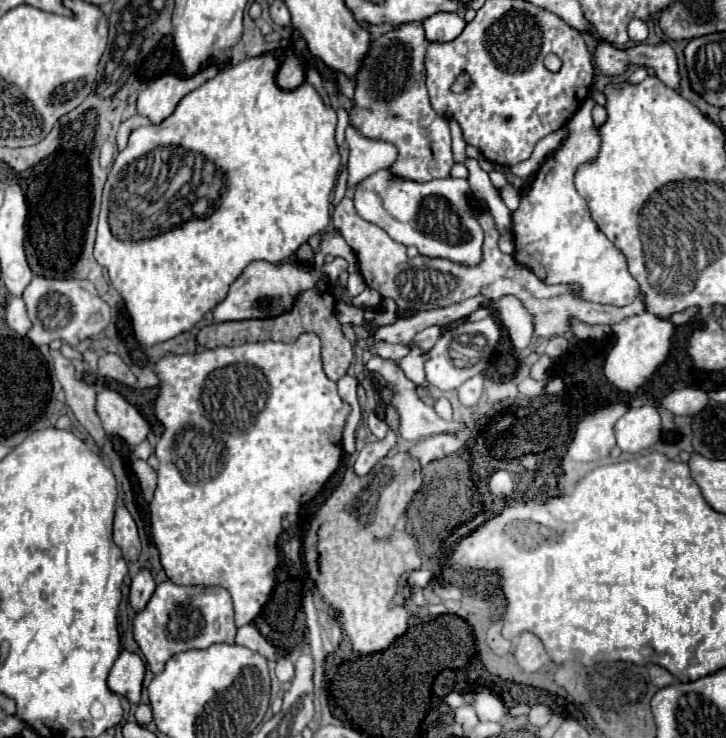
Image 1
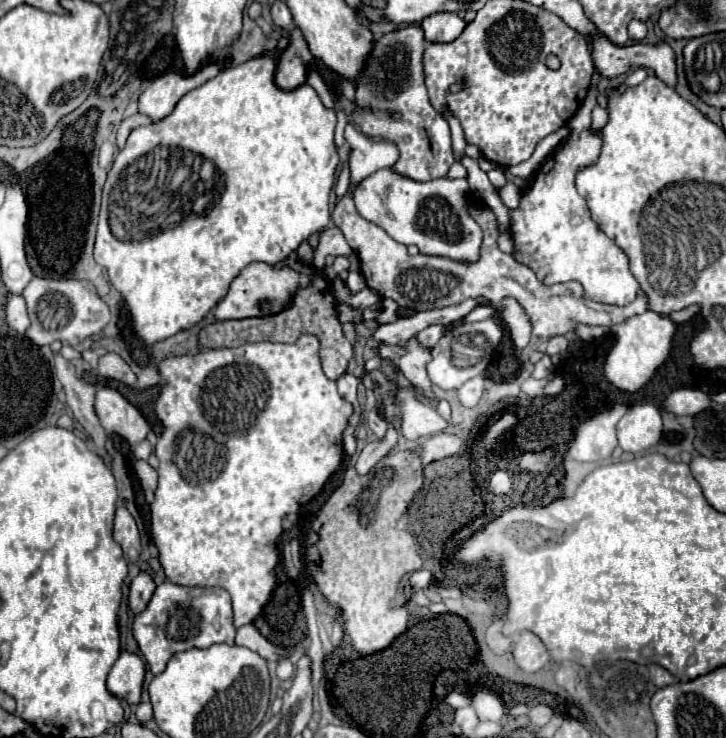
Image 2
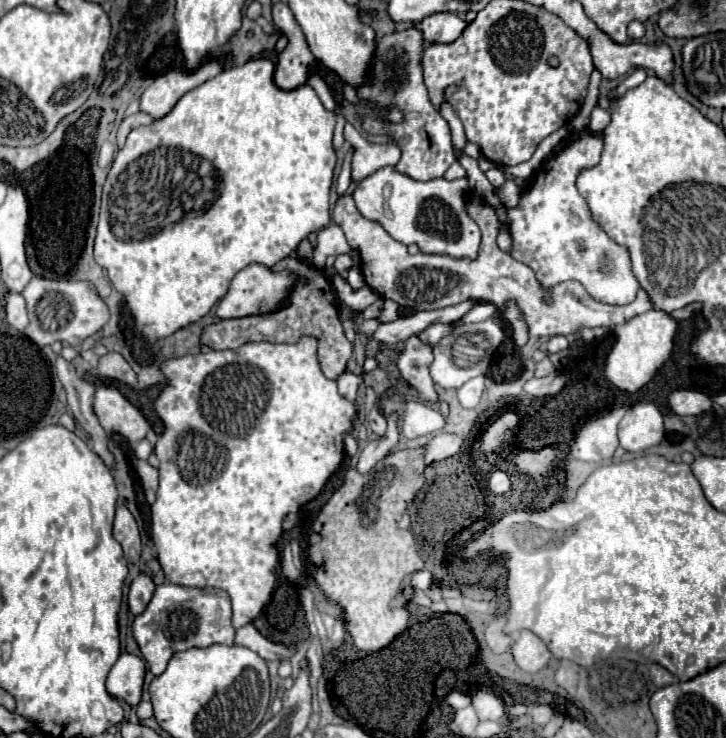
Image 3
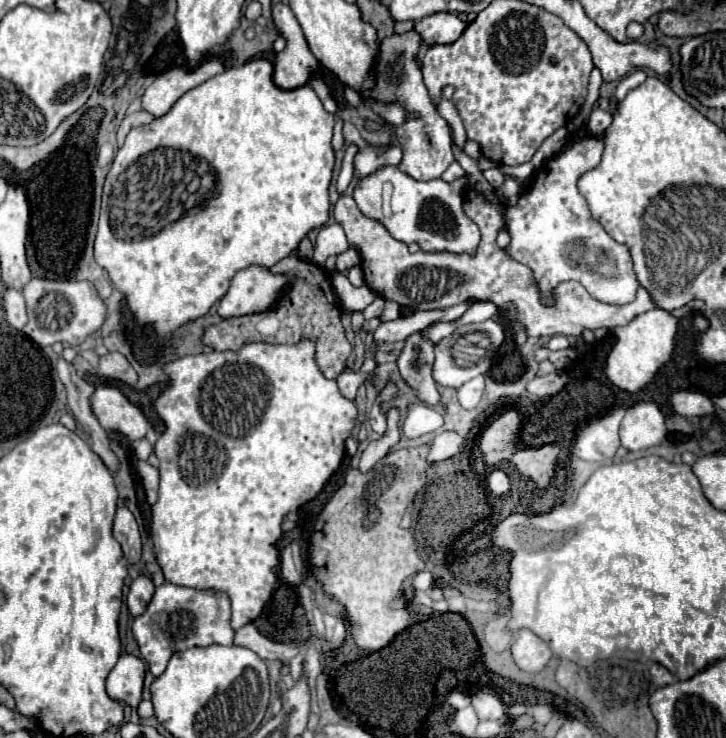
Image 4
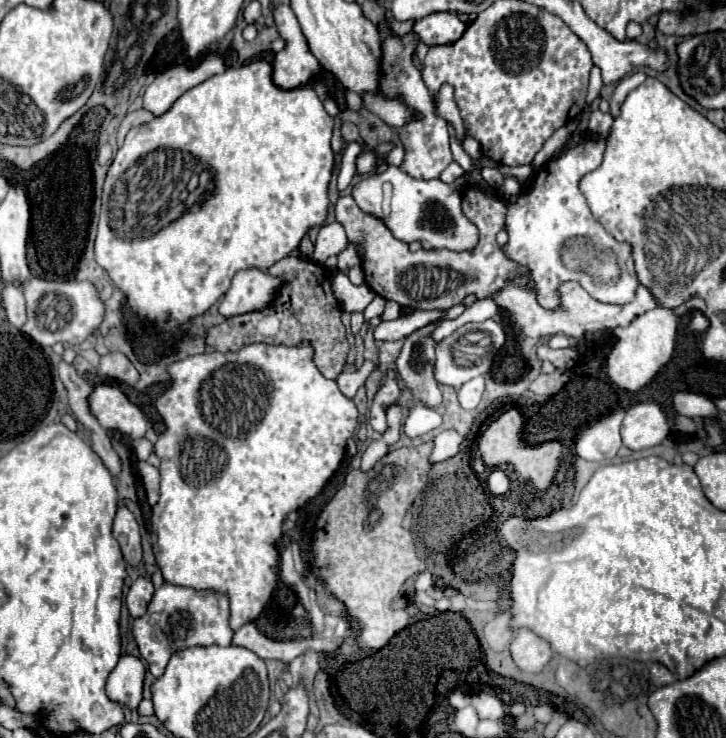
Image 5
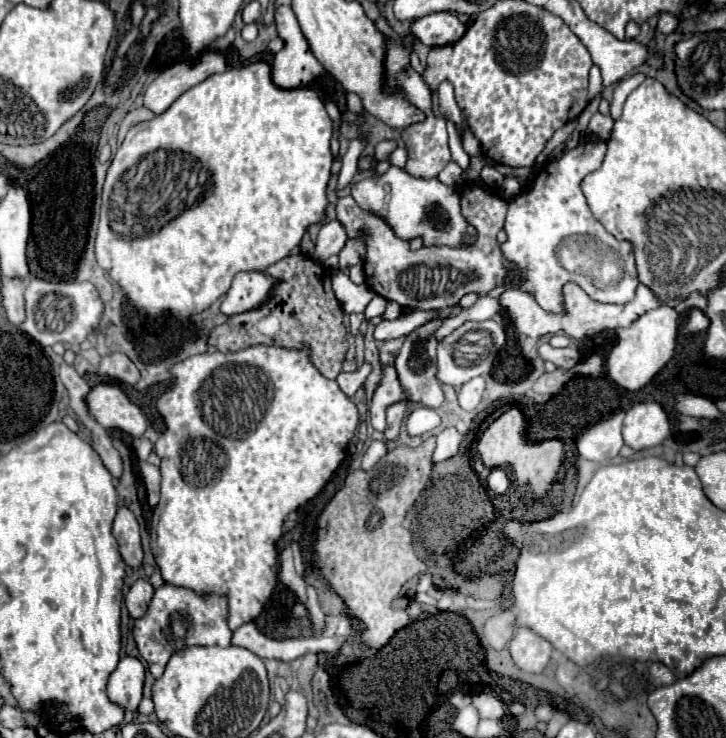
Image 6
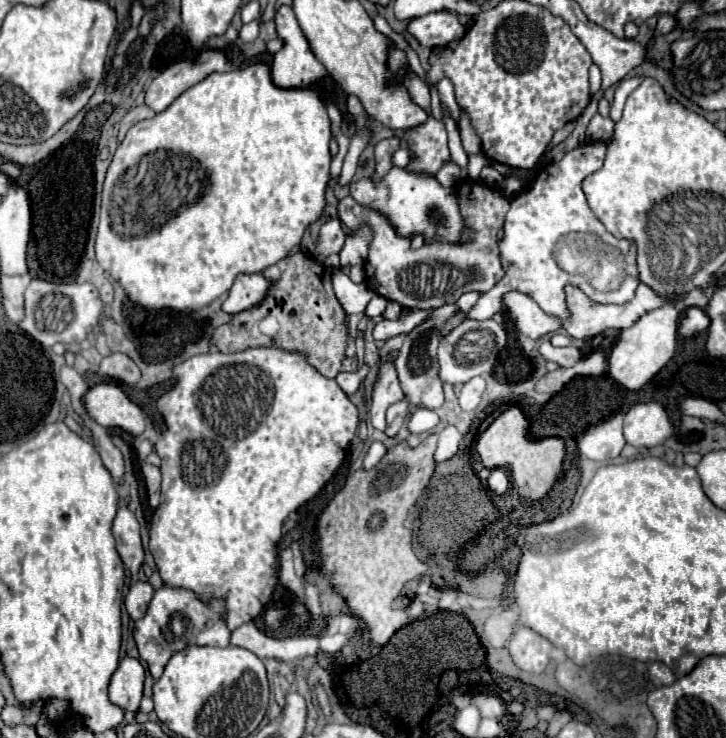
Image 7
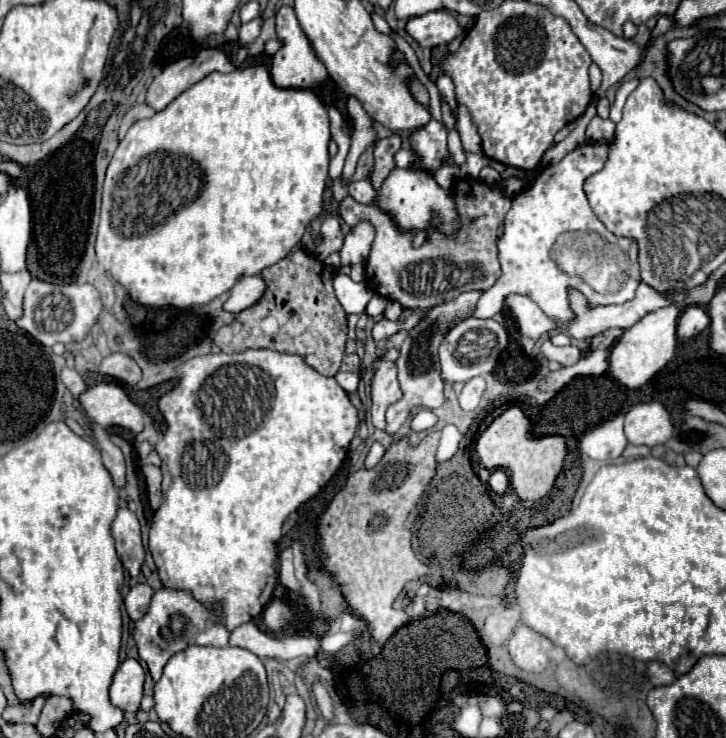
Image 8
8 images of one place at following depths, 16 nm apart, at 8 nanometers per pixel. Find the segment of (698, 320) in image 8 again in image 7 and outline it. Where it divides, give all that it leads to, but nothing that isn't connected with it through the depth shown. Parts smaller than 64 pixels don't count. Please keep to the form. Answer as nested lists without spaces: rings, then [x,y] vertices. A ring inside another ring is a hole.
[[[692,306],[692,308],[688,308],[688,310],[682,314],[678,334],[680,334],[682,338],[690,338],[690,336],[702,332],[704,328],[708,328],[708,324],[710,324],[710,318],[706,316],[706,312],[704,312],[702,308]]]

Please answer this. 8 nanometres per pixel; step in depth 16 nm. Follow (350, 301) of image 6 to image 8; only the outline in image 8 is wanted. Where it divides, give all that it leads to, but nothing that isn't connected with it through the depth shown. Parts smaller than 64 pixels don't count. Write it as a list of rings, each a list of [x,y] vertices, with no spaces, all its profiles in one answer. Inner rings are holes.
[[[342,272],[336,274],[334,290],[346,314],[362,314],[366,310],[368,300],[372,298],[372,290],[368,288],[366,282],[354,282],[350,276]]]

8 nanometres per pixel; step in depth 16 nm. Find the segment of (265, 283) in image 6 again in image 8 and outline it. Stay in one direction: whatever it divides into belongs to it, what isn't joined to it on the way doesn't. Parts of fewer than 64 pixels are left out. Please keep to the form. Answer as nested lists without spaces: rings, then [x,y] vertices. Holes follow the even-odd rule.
[[[260,276],[240,278],[236,286],[230,290],[230,298],[226,300],[224,308],[228,308],[228,312],[242,312],[244,308],[260,300],[262,294],[264,294],[264,280]]]

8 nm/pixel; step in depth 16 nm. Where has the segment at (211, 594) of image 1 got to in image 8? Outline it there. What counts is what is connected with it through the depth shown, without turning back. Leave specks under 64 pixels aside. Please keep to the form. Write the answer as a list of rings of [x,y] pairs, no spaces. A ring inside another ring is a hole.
[[[162,588],[152,596],[148,614],[142,620],[138,620],[134,626],[134,640],[138,646],[138,656],[142,662],[146,662],[154,682],[160,680],[166,662],[176,652],[188,648],[192,644],[226,646],[228,636],[230,636],[230,632],[224,626],[220,626],[212,614],[208,618],[208,610],[200,602],[196,602],[190,592],[168,590],[168,588]]]

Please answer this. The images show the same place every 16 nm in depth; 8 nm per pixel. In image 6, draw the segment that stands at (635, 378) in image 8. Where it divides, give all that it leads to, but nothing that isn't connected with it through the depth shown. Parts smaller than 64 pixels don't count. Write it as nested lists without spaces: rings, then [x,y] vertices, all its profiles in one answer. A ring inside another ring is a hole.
[[[660,306],[652,312],[646,312],[640,316],[632,326],[616,330],[618,340],[614,342],[608,360],[606,360],[606,372],[608,376],[620,384],[626,390],[640,390],[644,384],[648,384],[654,374],[668,364],[668,360],[674,356],[676,348],[676,332],[678,332],[678,320],[680,314],[676,308],[670,306]]]

